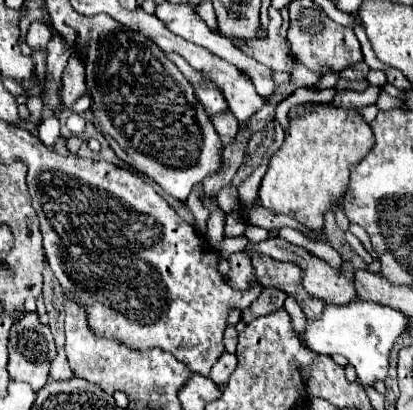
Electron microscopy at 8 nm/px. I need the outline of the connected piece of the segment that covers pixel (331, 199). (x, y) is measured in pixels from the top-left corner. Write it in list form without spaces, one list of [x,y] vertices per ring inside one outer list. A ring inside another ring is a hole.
[[[320,106],[320,108],[316,108],[316,114],[310,112],[310,114],[304,114],[296,120],[292,120],[290,128],[286,132],[286,140],[280,146],[280,150],[276,150],[272,154],[268,170],[260,184],[260,190],[258,190],[260,204],[270,212],[286,214],[286,216],[298,220],[312,236],[316,236],[316,240],[322,240],[324,238],[324,214],[340,202],[340,198],[344,196],[344,192],[348,188],[350,168],[366,156],[366,152],[372,148],[372,144],[374,144],[374,134],[372,134],[370,126],[352,110]]]

